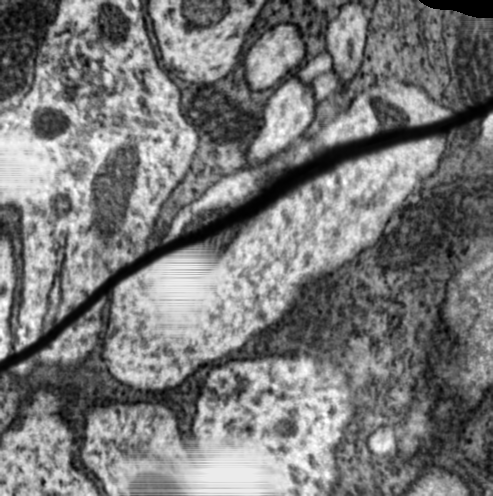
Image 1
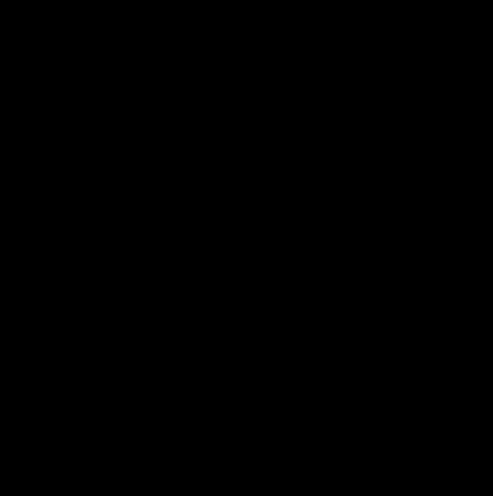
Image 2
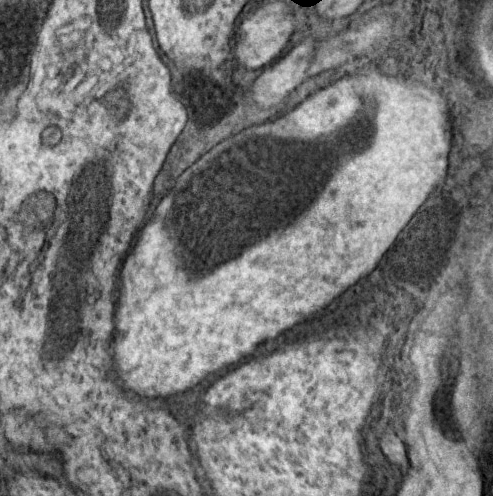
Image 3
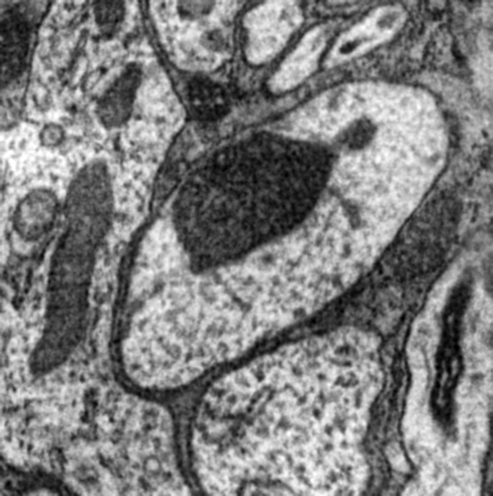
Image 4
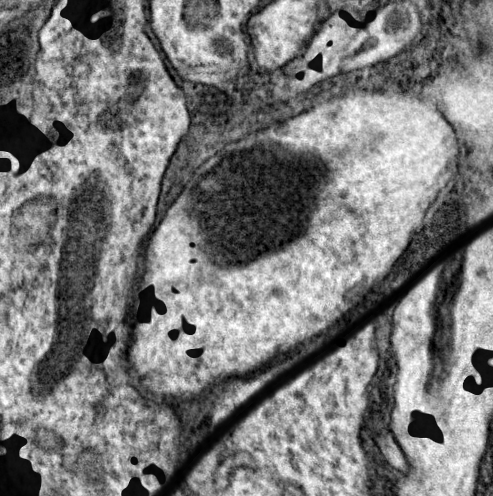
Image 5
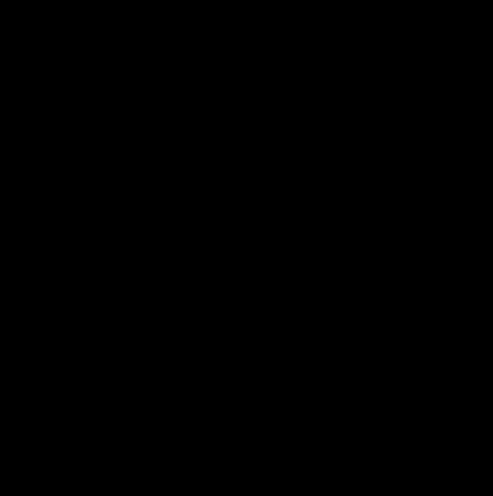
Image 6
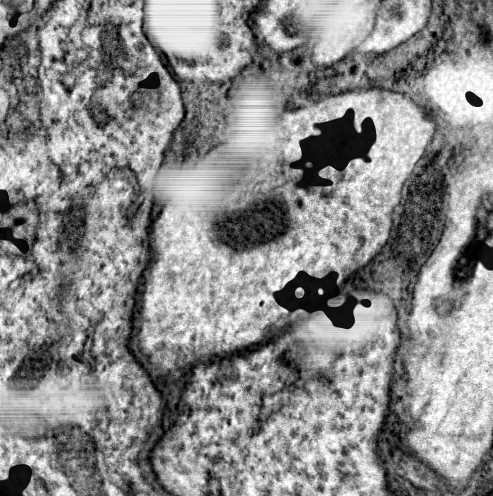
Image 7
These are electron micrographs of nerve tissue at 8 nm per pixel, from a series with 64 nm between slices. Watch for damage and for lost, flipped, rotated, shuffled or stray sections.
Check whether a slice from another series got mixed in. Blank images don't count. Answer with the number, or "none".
none

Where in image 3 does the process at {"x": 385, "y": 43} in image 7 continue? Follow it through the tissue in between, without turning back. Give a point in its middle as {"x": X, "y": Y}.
{"x": 333, "y": 51}

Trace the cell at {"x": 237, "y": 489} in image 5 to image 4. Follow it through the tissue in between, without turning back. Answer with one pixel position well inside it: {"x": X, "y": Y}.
{"x": 311, "y": 438}

